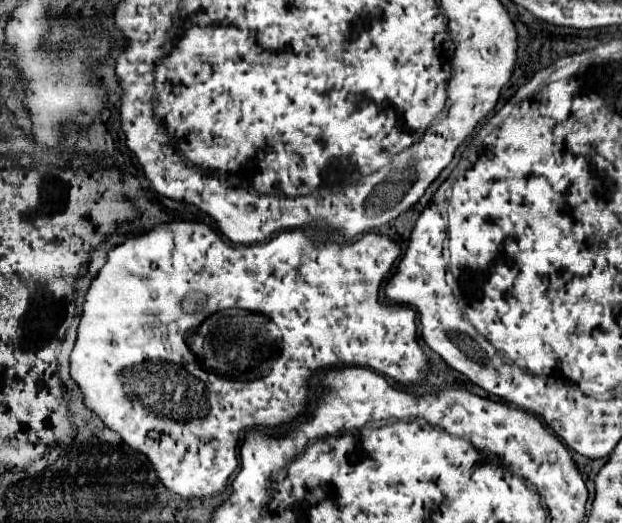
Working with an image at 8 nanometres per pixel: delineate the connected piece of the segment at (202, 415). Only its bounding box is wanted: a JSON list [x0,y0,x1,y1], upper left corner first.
[70,222,428,498]

